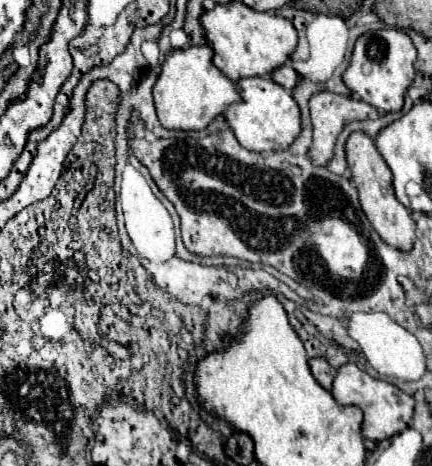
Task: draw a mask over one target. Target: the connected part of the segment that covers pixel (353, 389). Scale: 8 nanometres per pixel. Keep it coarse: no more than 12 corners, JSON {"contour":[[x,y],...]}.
{"contour":[[343,364],[331,388],[363,410],[363,438],[391,438],[409,426],[413,398]]}

